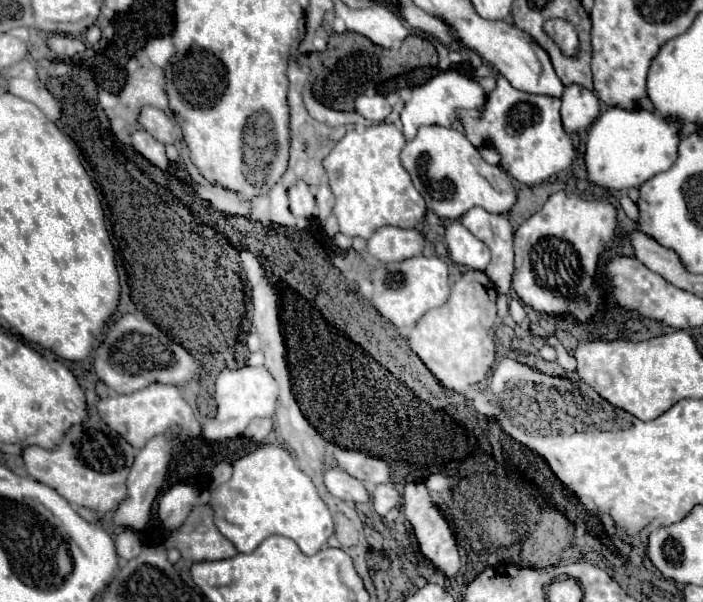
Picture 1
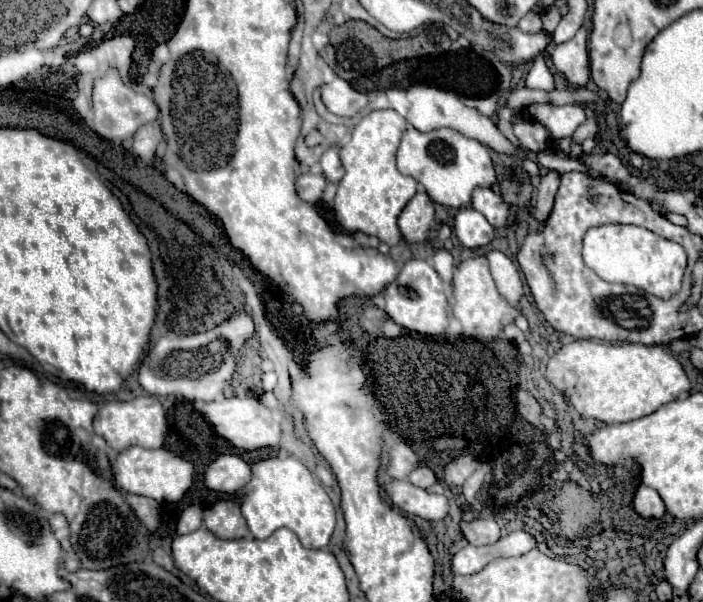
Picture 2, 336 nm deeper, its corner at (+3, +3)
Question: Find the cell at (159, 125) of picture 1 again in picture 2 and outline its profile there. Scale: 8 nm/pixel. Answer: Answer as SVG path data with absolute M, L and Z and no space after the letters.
M114 68L108 70L104 78L94 82L92 98L94 98L94 120L100 128L100 134L108 140L128 140L136 134L140 126L144 126L146 122L154 122L158 118L158 108L152 102L152 98L126 88Z

